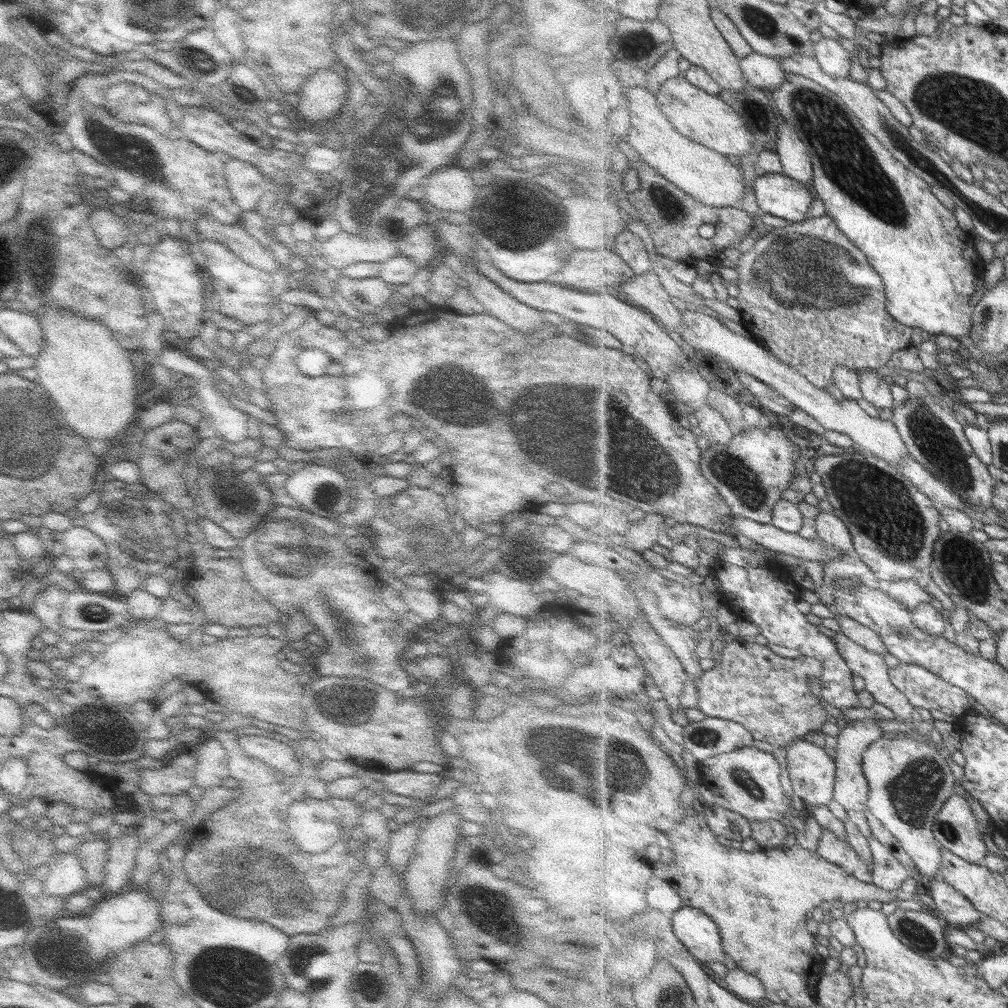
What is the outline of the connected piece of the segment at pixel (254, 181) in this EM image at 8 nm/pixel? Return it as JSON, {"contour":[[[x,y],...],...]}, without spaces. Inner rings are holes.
{"contour":[[[233,158],[227,163],[226,173],[232,196],[243,212],[256,208],[262,194],[269,191],[264,174],[248,162]]]}

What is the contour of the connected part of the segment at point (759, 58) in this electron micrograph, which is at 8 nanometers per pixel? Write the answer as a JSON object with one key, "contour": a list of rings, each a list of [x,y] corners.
{"contour":[[[754,51],[741,62],[748,83],[754,89],[772,91],[780,88],[788,80],[789,72],[784,68],[780,59],[763,55]]]}

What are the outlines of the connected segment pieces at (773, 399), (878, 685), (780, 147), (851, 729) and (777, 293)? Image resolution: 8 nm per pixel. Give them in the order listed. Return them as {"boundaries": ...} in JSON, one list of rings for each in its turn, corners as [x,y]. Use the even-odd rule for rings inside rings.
{"boundaries":[[[[739,372],[738,376],[744,386],[746,386],[768,410],[788,417],[796,410],[797,406],[792,403],[792,401],[772,389],[772,387],[762,381],[762,379],[756,378],[747,372]]],[[[842,632],[834,638],[851,670],[865,680],[866,690],[879,704],[892,710],[899,721],[911,723],[912,712],[917,709],[910,703],[908,696],[893,684],[885,656],[870,652]]],[[[781,116],[778,141],[774,146],[783,163],[784,175],[799,180],[814,189],[815,167],[810,148],[802,141],[796,127]]],[[[866,718],[862,721],[854,721],[852,724],[841,730],[838,738],[837,755],[837,783],[835,786],[835,800],[838,801],[845,810],[856,810],[862,812],[869,808],[869,798],[871,797],[871,783],[864,771],[864,756],[872,744],[879,741],[884,736],[882,720]]],[[[827,214],[802,223],[792,223],[788,228],[776,227],[743,254],[737,269],[740,272],[737,299],[742,324],[753,338],[769,346],[769,350],[782,362],[794,366],[820,388],[832,386],[832,370],[838,366],[857,371],[886,367],[894,352],[912,346],[914,328],[894,318],[888,310],[884,280],[871,266],[867,254]]]]}

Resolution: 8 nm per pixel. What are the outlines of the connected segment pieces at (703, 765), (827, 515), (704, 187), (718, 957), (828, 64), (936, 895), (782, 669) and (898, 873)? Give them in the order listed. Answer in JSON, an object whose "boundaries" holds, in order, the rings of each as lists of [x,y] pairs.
{"boundaries":[[[[746,747],[734,752],[719,754],[699,761],[704,784],[715,795],[717,806],[724,806],[754,821],[783,820],[793,812],[792,799],[786,794],[780,776],[782,768],[776,756],[756,747]]],[[[821,511],[816,519],[819,537],[832,545],[842,549],[846,554],[856,555],[854,536],[848,524],[835,512]]],[[[630,86],[628,98],[632,102],[632,130],[628,142],[647,164],[707,206],[731,208],[742,205],[748,184],[740,165],[734,166],[727,155],[682,135],[662,112],[658,97],[650,92],[650,88]]],[[[685,906],[672,917],[675,933],[701,962],[726,962],[727,950],[716,920],[703,910]]],[[[823,37],[816,42],[816,58],[819,58],[822,68],[826,74],[834,78],[846,78],[851,76],[853,59],[852,52],[849,52],[839,40]]],[[[942,874],[933,879],[929,888],[938,907],[937,913],[949,926],[978,927],[984,915],[975,905],[954,886],[950,885]]],[[[737,639],[725,647],[721,664],[700,675],[698,709],[708,717],[743,724],[756,739],[783,749],[806,734],[821,730],[829,721],[828,708],[812,692],[812,680],[820,680],[824,670],[824,662],[818,658],[782,658],[767,645]]],[[[874,836],[869,837],[875,860],[874,883],[889,891],[897,891],[910,878],[910,869],[902,866],[892,850]]]]}

